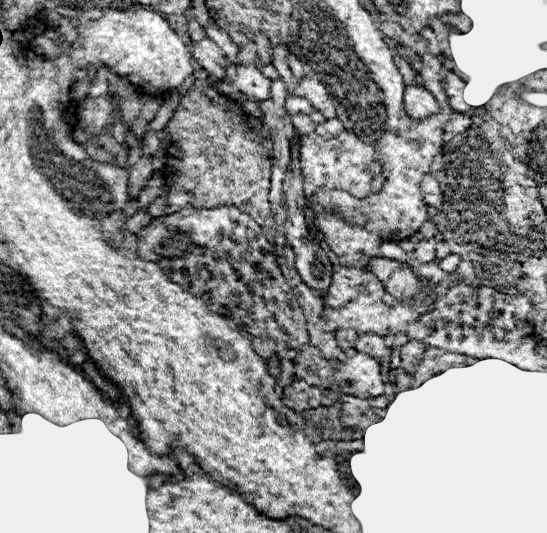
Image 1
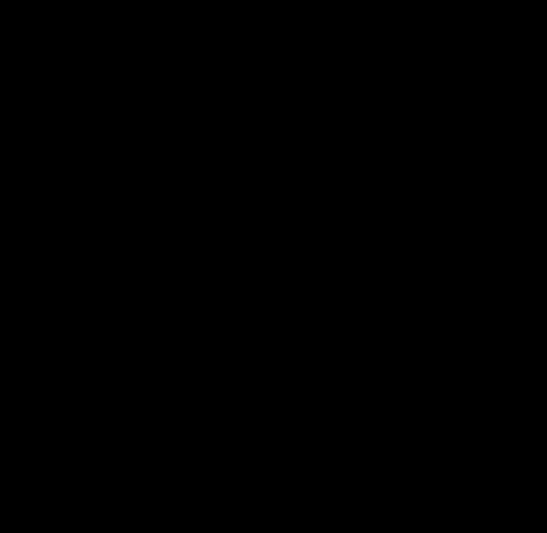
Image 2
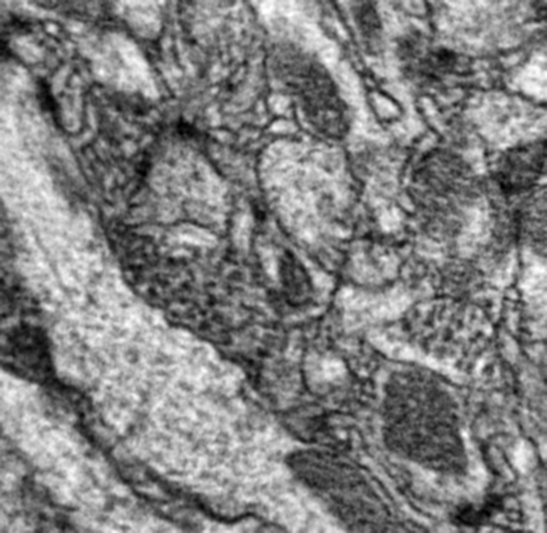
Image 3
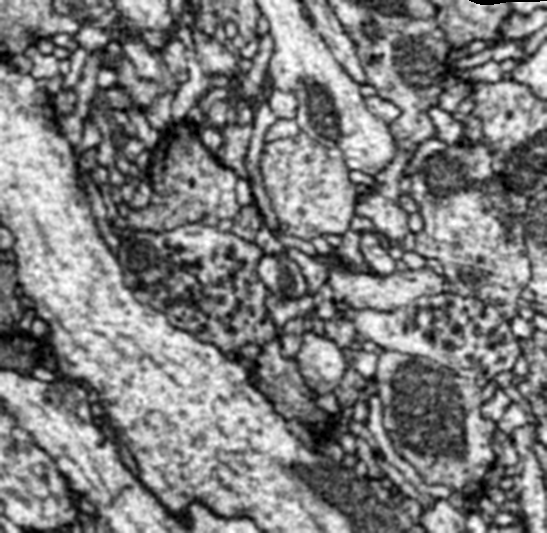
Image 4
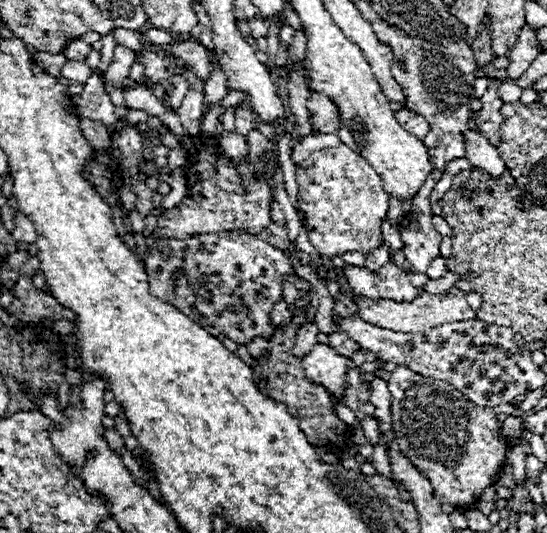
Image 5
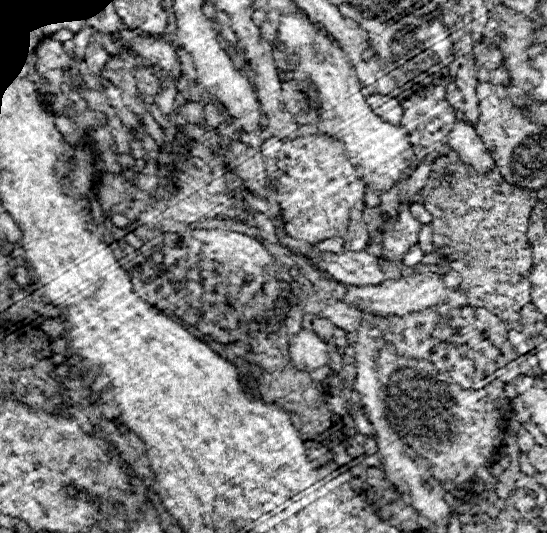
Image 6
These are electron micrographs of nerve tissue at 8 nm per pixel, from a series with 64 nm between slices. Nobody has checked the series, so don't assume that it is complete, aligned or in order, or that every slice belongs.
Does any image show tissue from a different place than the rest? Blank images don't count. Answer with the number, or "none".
none

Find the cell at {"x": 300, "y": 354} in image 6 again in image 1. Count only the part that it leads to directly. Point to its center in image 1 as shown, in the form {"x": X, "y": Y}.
{"x": 362, "y": 377}

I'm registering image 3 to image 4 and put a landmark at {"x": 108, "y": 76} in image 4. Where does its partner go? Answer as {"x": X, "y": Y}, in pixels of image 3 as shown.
{"x": 100, "y": 71}

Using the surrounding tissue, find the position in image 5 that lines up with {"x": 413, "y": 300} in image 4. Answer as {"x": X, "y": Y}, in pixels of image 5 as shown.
{"x": 434, "y": 326}

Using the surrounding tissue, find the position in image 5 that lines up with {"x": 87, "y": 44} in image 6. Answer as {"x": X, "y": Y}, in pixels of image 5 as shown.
{"x": 115, "y": 45}

